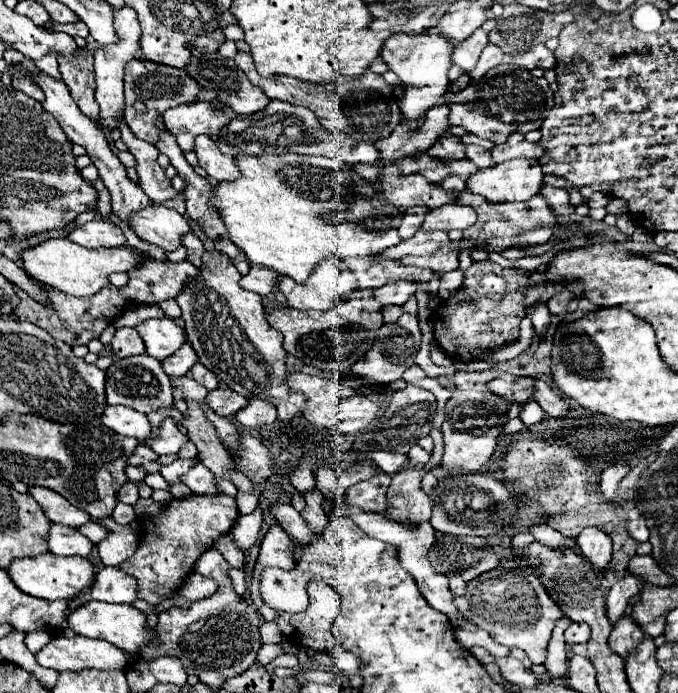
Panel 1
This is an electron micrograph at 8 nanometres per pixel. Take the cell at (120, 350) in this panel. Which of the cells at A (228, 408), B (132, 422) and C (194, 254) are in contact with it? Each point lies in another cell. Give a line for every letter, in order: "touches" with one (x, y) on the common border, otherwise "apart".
A: apart
B: apart
C: apart

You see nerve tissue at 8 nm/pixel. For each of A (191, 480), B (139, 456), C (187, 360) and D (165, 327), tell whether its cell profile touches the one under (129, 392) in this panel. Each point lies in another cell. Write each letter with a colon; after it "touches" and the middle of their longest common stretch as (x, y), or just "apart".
A: apart
B: apart
C: touches (165, 372)
D: touches (153, 357)

